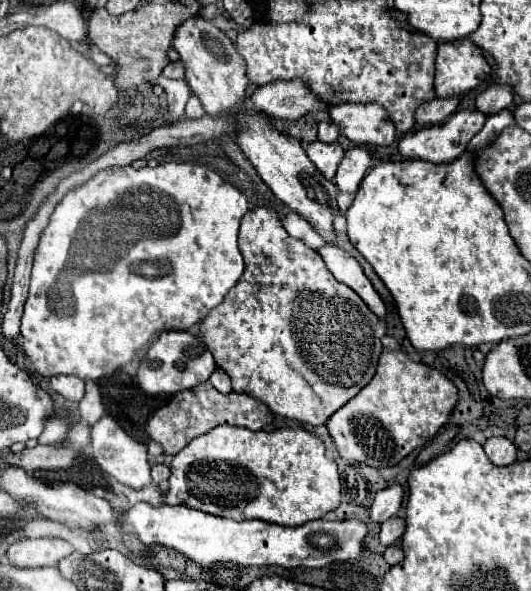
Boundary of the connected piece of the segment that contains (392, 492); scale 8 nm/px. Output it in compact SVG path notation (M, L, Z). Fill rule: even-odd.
M399 483L377 491L373 507L371 507L371 519L377 521L377 523L383 523L389 517L393 517L401 509L403 495L405 495L405 491L403 491L403 487Z

